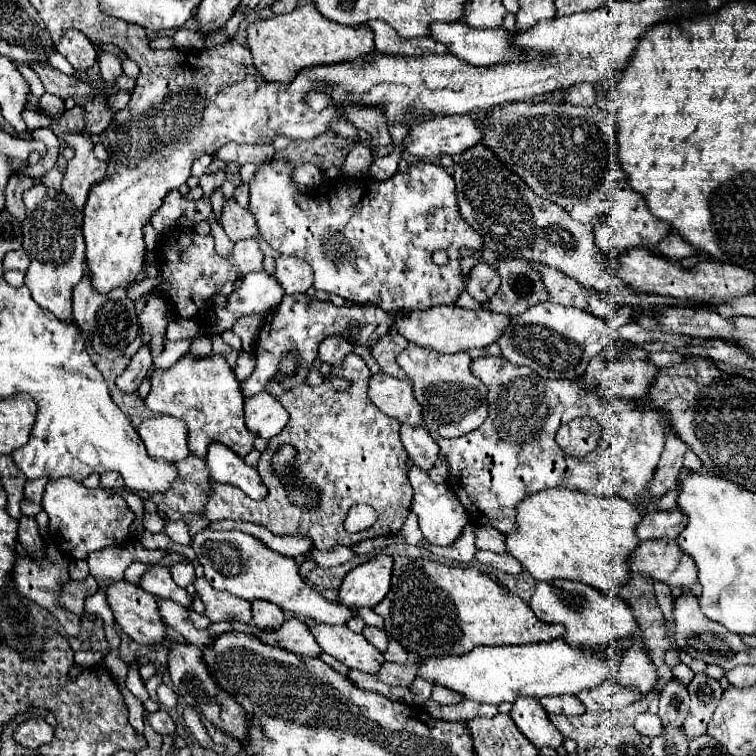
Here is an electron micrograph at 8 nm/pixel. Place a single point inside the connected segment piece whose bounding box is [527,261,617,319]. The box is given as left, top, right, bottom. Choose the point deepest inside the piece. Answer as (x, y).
(561, 289)

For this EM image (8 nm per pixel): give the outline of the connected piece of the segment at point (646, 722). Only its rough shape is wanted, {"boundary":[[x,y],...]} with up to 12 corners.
{"boundary":[[645,711],[635,719],[639,735],[653,739],[663,733],[659,715]]}

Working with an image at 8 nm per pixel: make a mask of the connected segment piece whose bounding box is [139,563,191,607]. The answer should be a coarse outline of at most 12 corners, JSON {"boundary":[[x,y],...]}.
{"boundary":[[149,565],[139,585],[153,595],[191,605],[169,567]]}

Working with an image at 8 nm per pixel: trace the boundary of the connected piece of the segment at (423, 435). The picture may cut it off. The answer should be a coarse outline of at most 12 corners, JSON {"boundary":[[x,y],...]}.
{"boundary":[[401,423],[413,465],[429,471],[439,447],[423,425]]}

